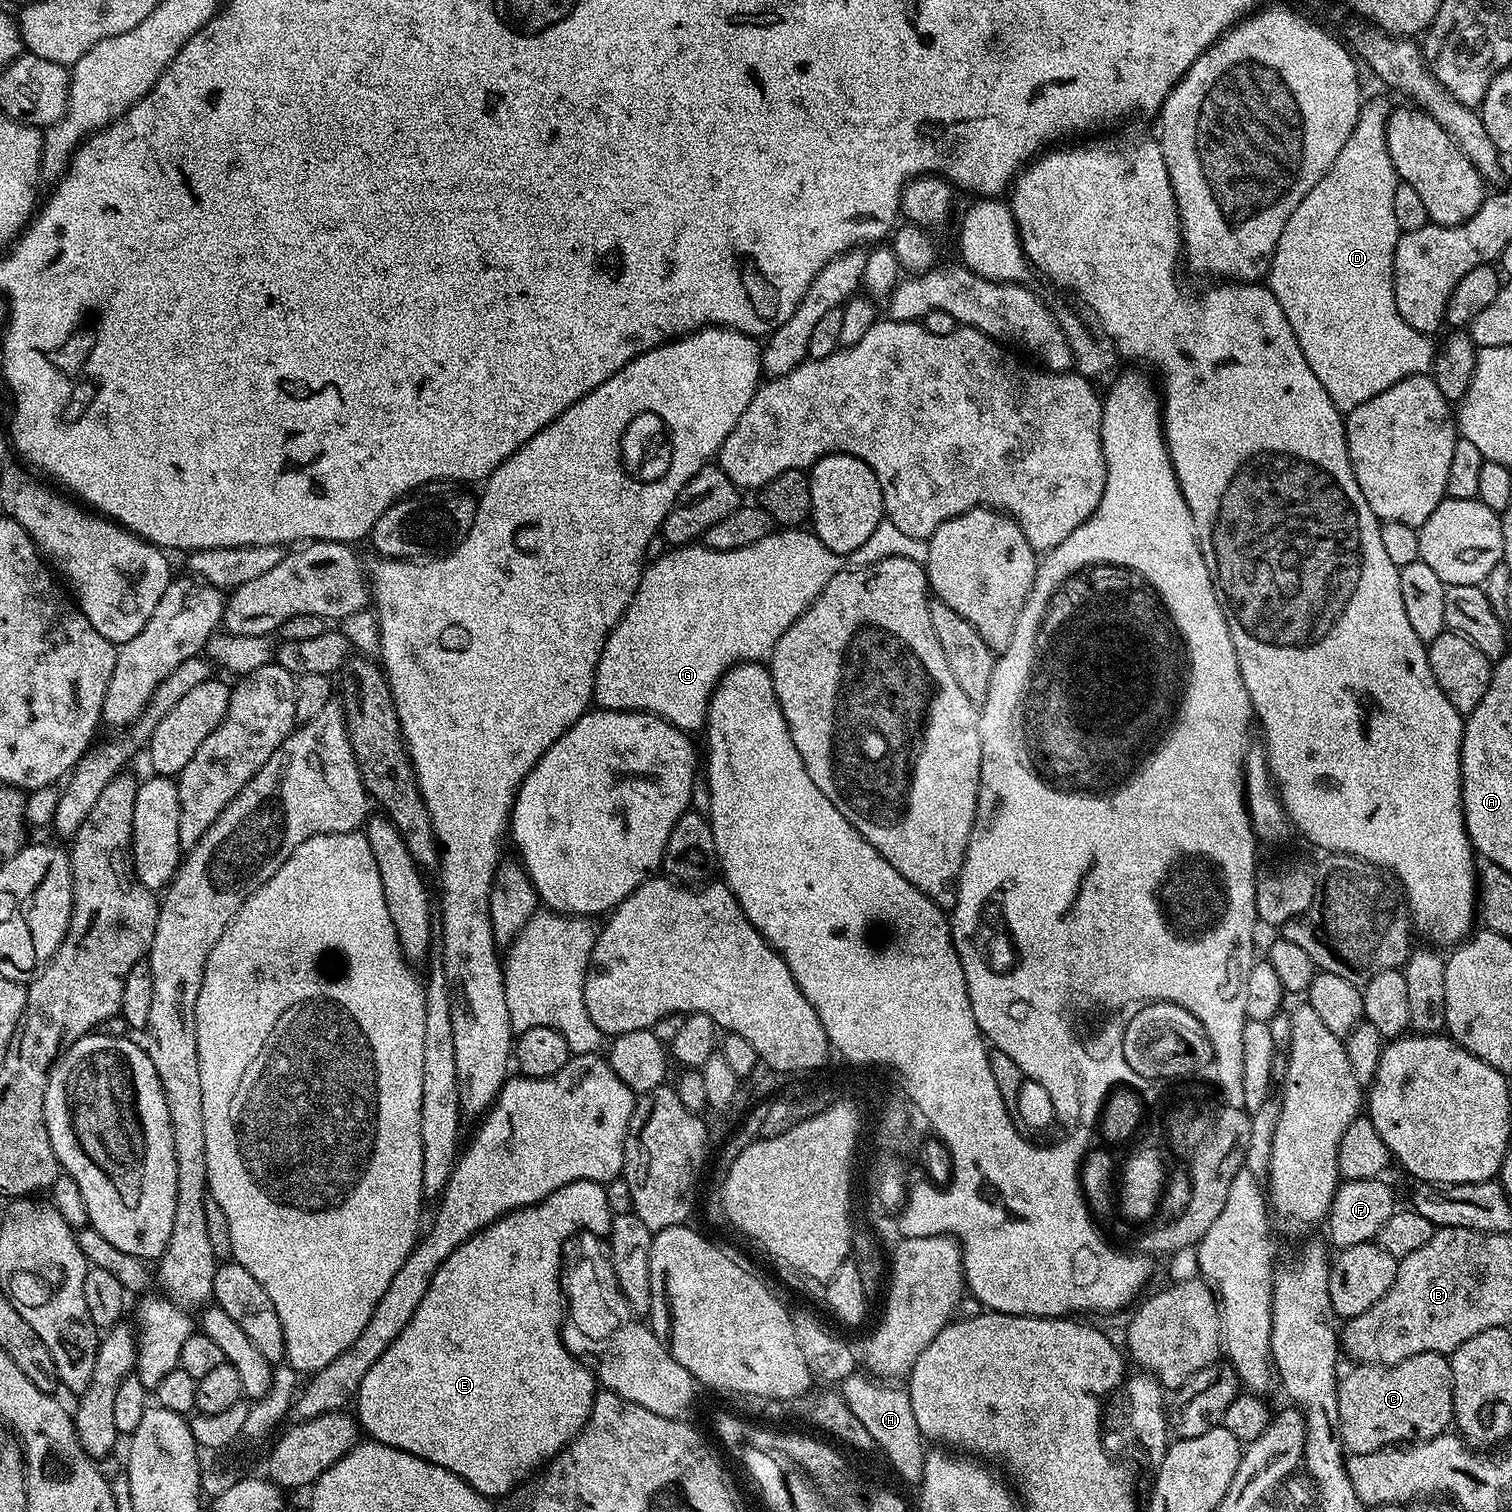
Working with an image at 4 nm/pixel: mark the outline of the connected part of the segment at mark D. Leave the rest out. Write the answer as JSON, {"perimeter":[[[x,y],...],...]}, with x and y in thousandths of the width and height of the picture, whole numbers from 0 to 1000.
{"perimeter":[[[910,63],[908,66],[903,65],[900,68],[898,81],[896,86],[893,86],[893,91],[890,91],[890,97],[885,99],[885,104],[882,104],[878,114],[870,121],[869,126],[866,126],[866,128],[864,128],[864,131],[861,131],[861,134],[858,134],[856,142],[853,142],[848,152],[848,157],[845,157],[841,178],[839,179],[837,183],[837,190],[843,194],[843,197],[845,197],[845,202],[848,202],[848,208],[851,208],[851,213],[853,213],[856,218],[856,224],[858,224],[858,229],[861,229],[861,234],[864,234],[864,239],[866,239],[866,245],[869,245],[869,250],[874,253],[874,258],[880,261],[882,269],[887,274],[895,272],[898,269],[901,269],[901,266],[906,266],[906,263],[914,261],[914,258],[919,258],[919,255],[927,253],[931,249],[938,249],[948,245],[948,231],[947,231],[947,228],[944,226],[946,224],[929,213],[927,208],[925,208],[925,202],[922,197],[922,165],[925,163],[927,154],[925,147],[922,147],[922,126],[925,117],[923,110],[921,110],[919,104],[919,99],[917,97],[918,76],[921,73],[921,69],[918,69],[918,66],[915,63]]]}

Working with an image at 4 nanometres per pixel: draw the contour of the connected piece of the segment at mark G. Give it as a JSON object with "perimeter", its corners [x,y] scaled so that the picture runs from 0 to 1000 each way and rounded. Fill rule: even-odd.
{"perimeter":[[[511,351],[509,354],[504,356],[504,358],[499,358],[497,362],[491,362],[491,364],[474,365],[472,362],[465,361],[447,361],[442,364],[444,365],[438,366],[432,373],[431,371],[425,376],[420,396],[417,398],[412,409],[408,411],[405,419],[401,422],[401,427],[396,435],[393,456],[392,457],[394,465],[397,469],[406,471],[431,471],[444,478],[446,481],[450,481],[456,485],[460,485],[462,481],[464,483],[468,476],[468,465],[471,458],[474,456],[474,452],[479,448],[479,444],[485,439],[510,437],[511,431],[515,422],[517,422],[517,419],[520,419],[520,417],[522,417],[524,412],[540,397],[541,393],[544,393],[548,383],[552,380],[559,378],[559,368],[556,368],[554,365],[548,365],[548,362],[540,355],[539,352],[536,351],[529,351],[532,351]]]}

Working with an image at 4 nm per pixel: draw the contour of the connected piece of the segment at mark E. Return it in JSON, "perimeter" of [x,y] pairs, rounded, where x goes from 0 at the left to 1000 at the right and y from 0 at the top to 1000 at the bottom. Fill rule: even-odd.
{"perimeter":[[[383,780],[366,787],[366,790],[364,790],[360,794],[335,802],[331,807],[328,807],[317,815],[314,815],[310,820],[302,824],[286,843],[279,861],[276,861],[266,882],[263,882],[263,885],[258,888],[258,890],[252,896],[250,901],[247,901],[245,906],[242,906],[242,911],[239,911],[238,919],[235,920],[234,936],[240,949],[247,950],[250,954],[255,955],[255,958],[263,958],[271,960],[272,963],[279,964],[287,970],[292,970],[303,975],[303,978],[306,978],[312,984],[316,985],[316,988],[323,991],[335,989],[342,981],[350,978],[365,964],[368,963],[389,940],[392,926],[396,920],[396,913],[392,905],[390,903],[388,905],[386,901],[379,897],[376,893],[376,890],[373,888],[372,879],[374,875],[374,858],[372,854],[370,830],[373,828],[373,822],[380,815],[391,816],[395,819],[401,818],[405,814],[405,806],[400,784],[394,783],[392,780]]]}

